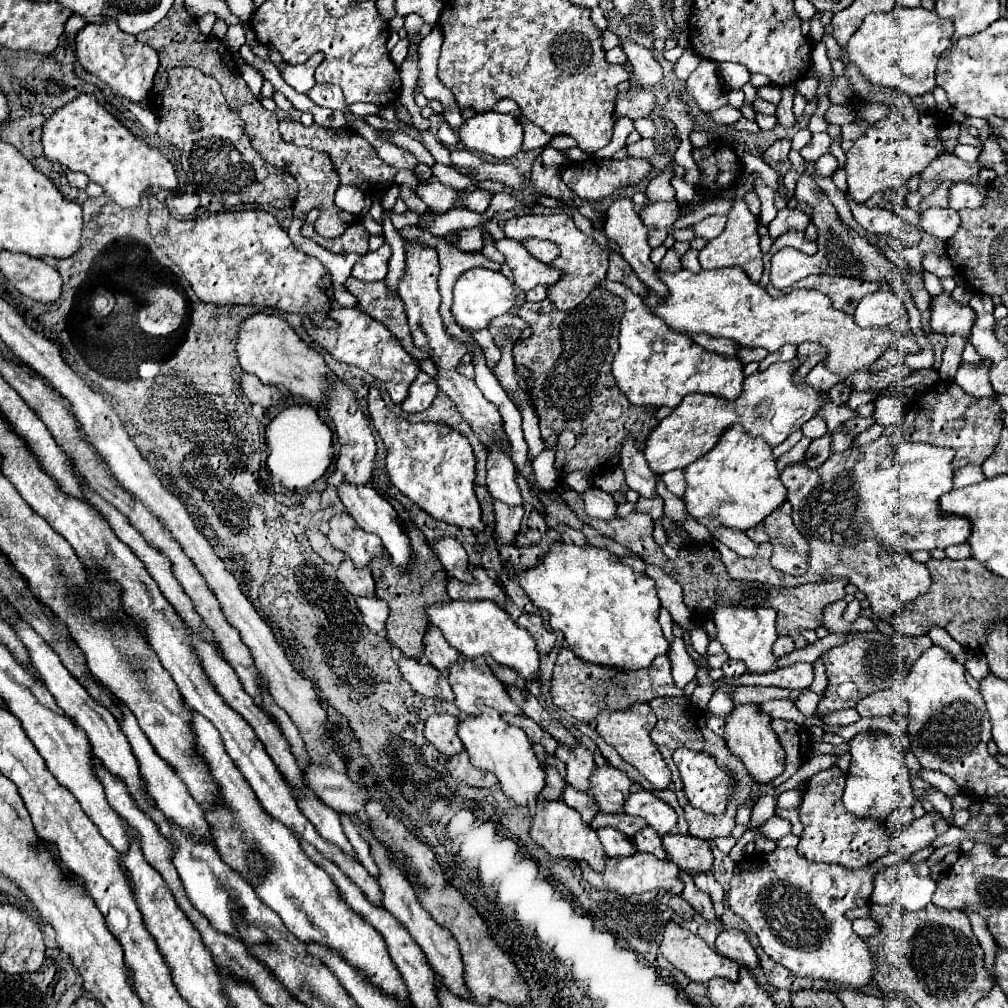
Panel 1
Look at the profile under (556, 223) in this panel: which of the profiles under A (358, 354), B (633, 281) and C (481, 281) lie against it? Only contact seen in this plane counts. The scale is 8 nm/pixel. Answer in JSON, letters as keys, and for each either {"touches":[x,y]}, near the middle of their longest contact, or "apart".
{"A":"apart","B":{"touches":[608,262]},"C":"apart"}

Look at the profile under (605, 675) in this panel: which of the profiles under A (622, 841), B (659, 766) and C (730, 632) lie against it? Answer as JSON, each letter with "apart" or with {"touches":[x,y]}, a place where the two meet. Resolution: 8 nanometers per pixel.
{"A":"apart","B":{"touches":[622,709]},"C":"apart"}

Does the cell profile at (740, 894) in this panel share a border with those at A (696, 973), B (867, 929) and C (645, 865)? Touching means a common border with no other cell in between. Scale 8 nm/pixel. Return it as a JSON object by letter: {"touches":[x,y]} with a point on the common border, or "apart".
{"A":"apart","B":{"touches":[855,932]},"C":"apart"}

